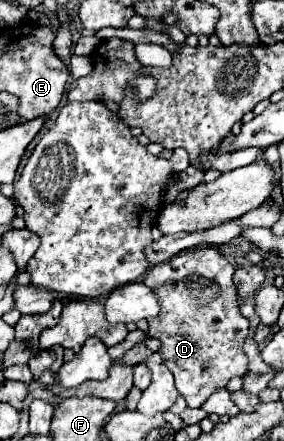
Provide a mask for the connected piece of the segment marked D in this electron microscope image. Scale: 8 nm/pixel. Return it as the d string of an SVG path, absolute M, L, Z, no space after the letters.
M192 247L182 251L180 255L172 257L166 263L154 265L146 277L144 283L156 291L160 301L160 313L154 319L148 319L150 323L150 337L156 337L162 341L160 355L166 363L166 367L172 371L178 393L186 399L188 407L202 407L202 403L216 391L222 389L232 377L244 375L248 369L248 359L242 351L242 343L248 335L248 319L238 309L238 291L234 287L232 275L234 265L224 259L224 255L214 247Z

